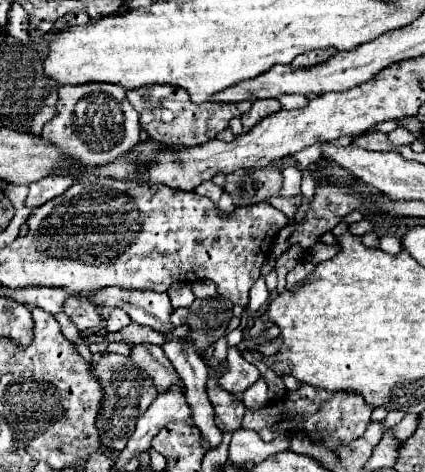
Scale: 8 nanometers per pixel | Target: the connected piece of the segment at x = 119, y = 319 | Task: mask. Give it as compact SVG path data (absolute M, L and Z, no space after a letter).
M121 308L113 310L111 316L107 318L107 330L109 330L109 332L119 332L119 330L123 330L123 328L129 326L129 324L131 324L131 318L129 318Z

